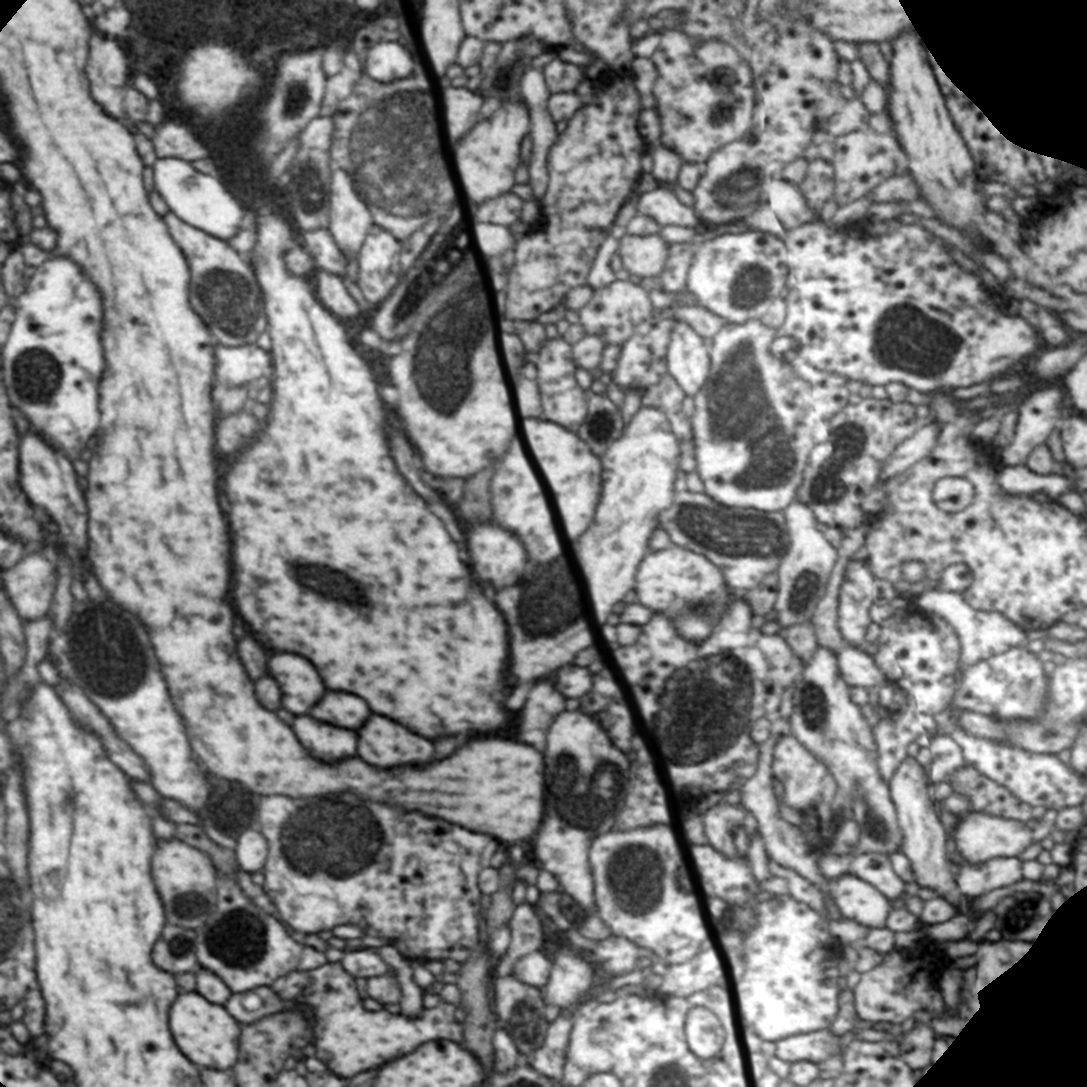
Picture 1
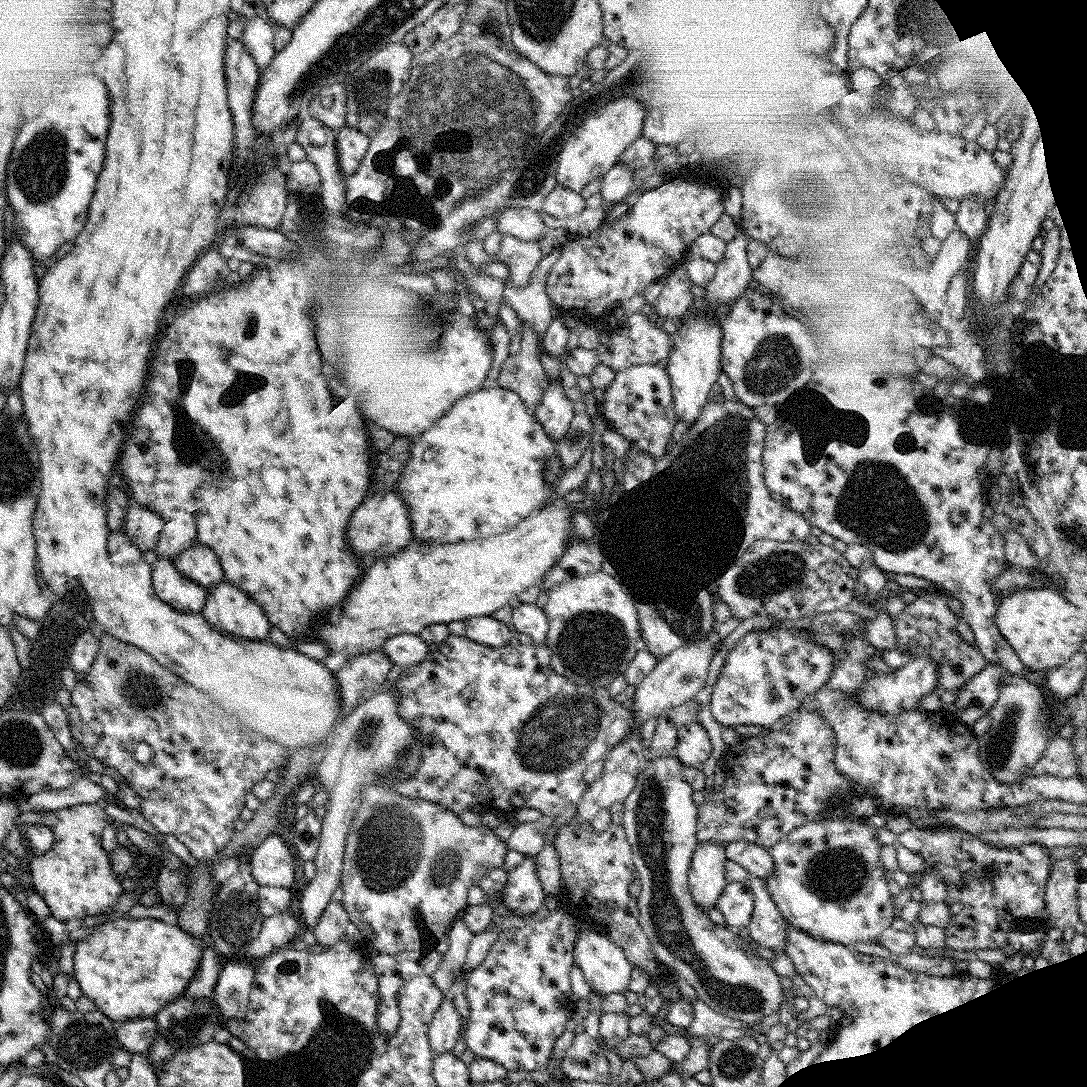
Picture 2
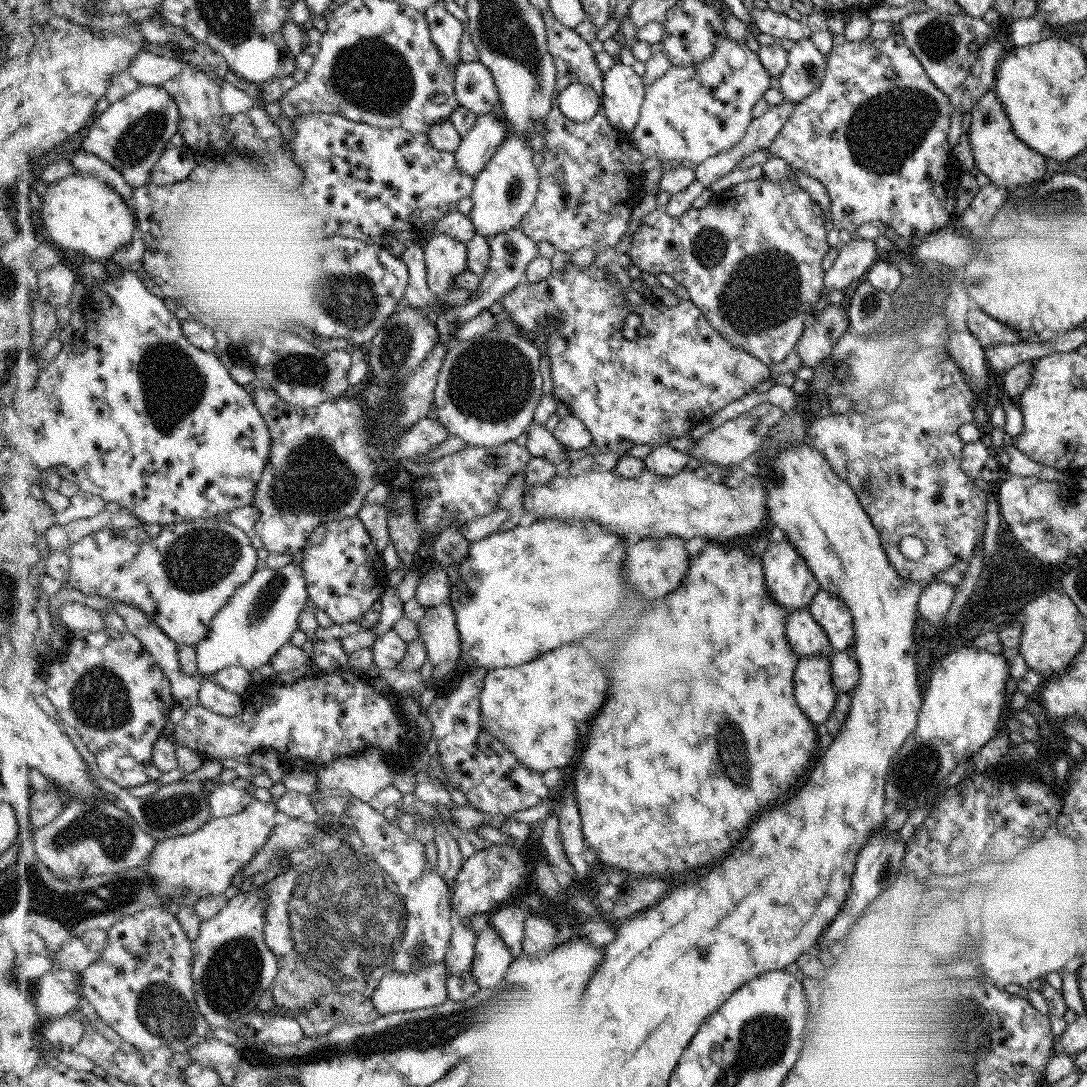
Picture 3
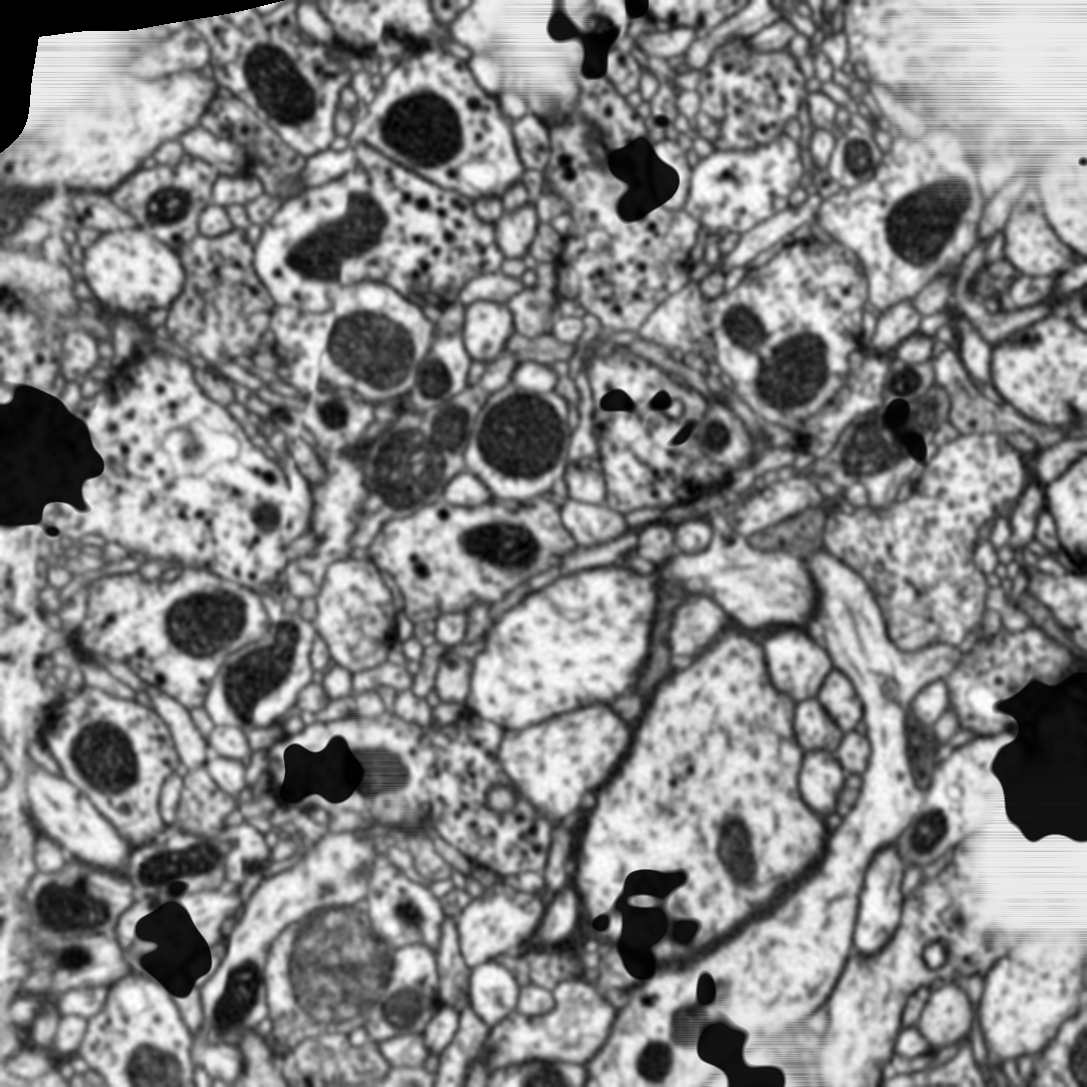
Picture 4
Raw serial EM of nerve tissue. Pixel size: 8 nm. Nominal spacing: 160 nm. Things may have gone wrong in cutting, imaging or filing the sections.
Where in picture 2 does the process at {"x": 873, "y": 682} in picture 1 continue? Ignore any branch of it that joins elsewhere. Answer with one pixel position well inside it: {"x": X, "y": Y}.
{"x": 692, "y": 746}

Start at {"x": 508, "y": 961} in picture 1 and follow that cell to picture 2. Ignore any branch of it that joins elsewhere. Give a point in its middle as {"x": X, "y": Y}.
{"x": 273, "y": 863}

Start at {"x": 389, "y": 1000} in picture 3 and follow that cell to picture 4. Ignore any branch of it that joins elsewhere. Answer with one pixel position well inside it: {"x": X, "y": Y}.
{"x": 409, "y": 1051}

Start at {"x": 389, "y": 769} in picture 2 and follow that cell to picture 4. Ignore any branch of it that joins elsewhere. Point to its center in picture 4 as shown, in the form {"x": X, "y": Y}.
{"x": 896, "y": 325}

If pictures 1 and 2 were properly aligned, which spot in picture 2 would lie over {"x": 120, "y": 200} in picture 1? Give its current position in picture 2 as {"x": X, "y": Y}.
{"x": 203, "y": 37}

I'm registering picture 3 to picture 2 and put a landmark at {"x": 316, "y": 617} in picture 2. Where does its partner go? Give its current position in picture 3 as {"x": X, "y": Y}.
{"x": 722, "y": 525}

